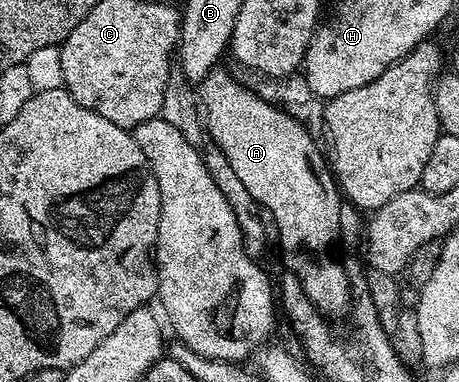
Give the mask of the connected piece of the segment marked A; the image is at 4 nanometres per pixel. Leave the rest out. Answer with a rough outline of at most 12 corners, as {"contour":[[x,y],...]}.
{"contour":[[223,70],[204,128],[326,318],[344,203],[310,129]]}

